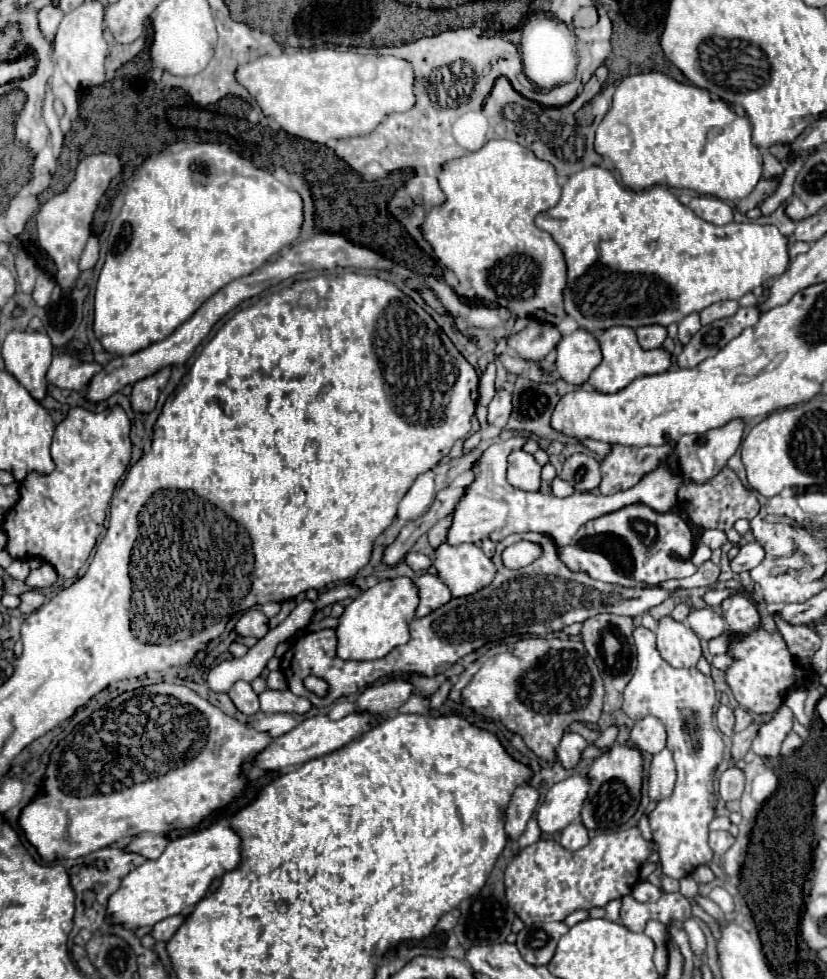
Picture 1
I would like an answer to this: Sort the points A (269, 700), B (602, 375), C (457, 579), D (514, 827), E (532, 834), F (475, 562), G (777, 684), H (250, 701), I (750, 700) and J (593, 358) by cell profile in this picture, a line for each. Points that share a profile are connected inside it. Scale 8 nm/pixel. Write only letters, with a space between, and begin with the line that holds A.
A
B
C F
D
E
G I
H
J

